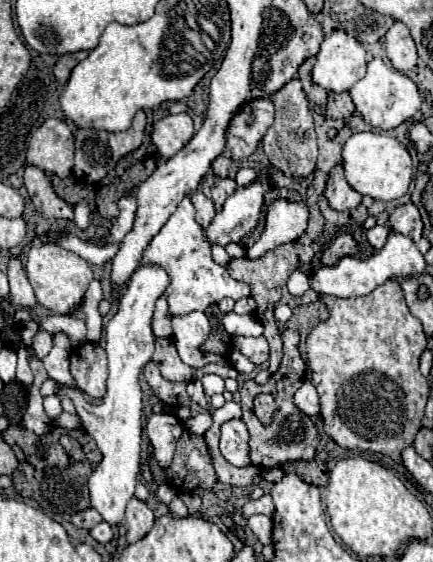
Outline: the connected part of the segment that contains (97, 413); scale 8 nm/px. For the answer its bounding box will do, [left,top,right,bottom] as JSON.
[58,267,170,525]

